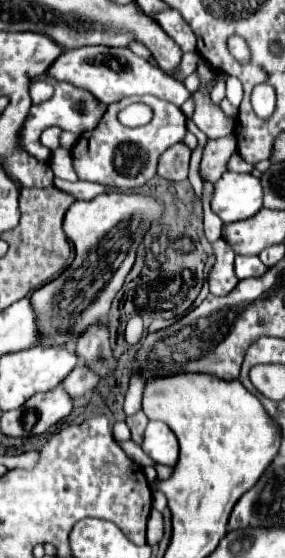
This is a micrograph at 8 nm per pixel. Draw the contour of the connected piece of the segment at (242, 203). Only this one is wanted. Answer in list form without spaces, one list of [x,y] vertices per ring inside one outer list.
[[[225,172],[215,184],[211,206],[225,224],[247,220],[263,208],[263,184],[253,174]]]

